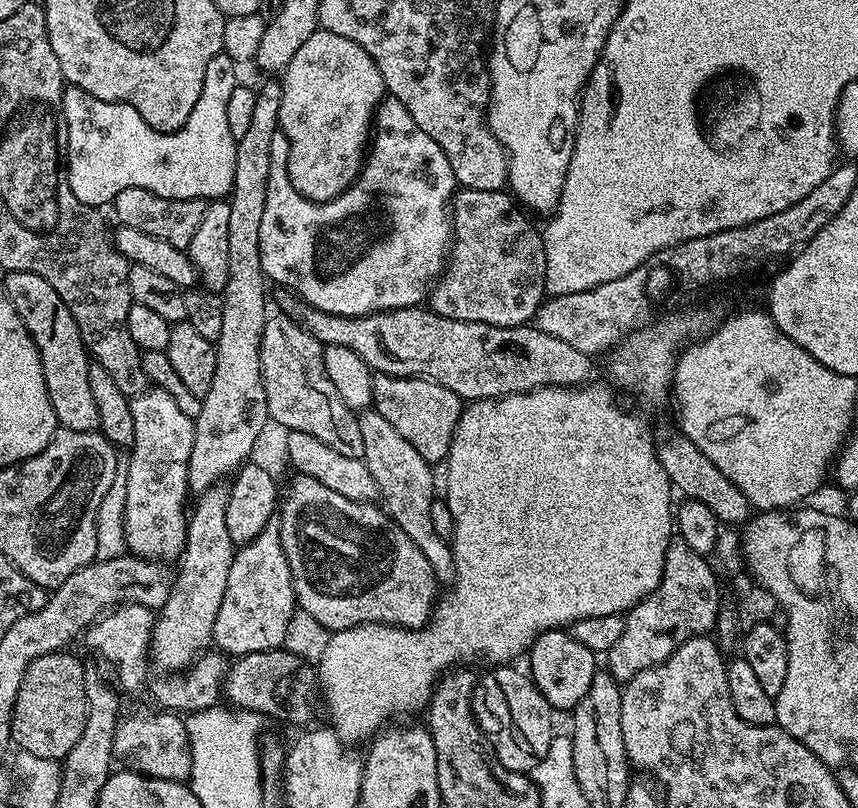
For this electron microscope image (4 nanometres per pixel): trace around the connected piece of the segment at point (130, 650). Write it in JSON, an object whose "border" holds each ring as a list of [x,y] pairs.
{"border":[[[122,604],[105,612],[91,628],[85,631],[82,640],[92,648],[100,648],[101,658],[116,671],[115,683],[125,693],[136,692],[148,680],[152,628],[155,625],[156,612],[153,609],[141,604]]]}

